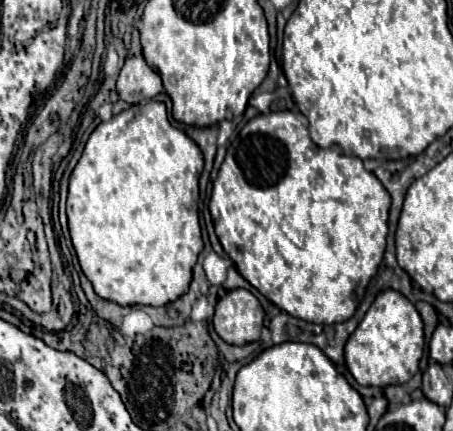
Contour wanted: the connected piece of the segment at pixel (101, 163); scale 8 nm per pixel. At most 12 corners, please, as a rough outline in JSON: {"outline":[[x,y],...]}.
{"outline":[[161,101],[91,133],[69,179],[85,277],[165,305],[203,251],[203,153]]}

